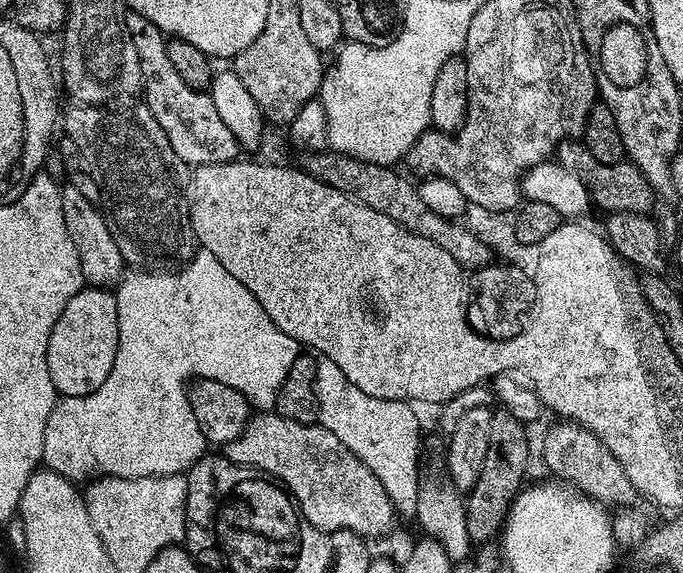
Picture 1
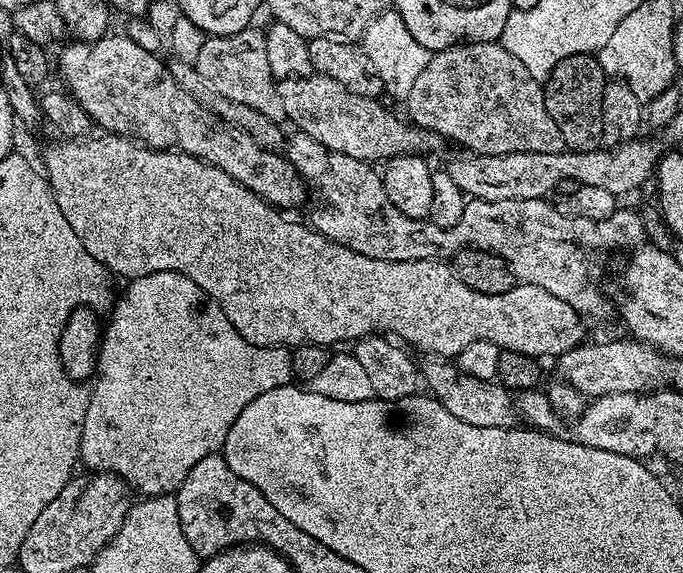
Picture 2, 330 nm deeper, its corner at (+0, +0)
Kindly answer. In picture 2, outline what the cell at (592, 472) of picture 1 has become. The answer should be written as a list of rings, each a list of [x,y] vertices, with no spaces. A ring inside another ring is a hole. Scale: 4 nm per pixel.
[[[425,355],[419,361],[422,384],[425,389],[462,422],[483,428],[515,428],[518,424],[518,404],[513,393],[503,384],[491,380],[478,380],[462,374],[446,356]],[[424,360],[424,361],[423,361]],[[429,388],[429,389],[428,389]]]

